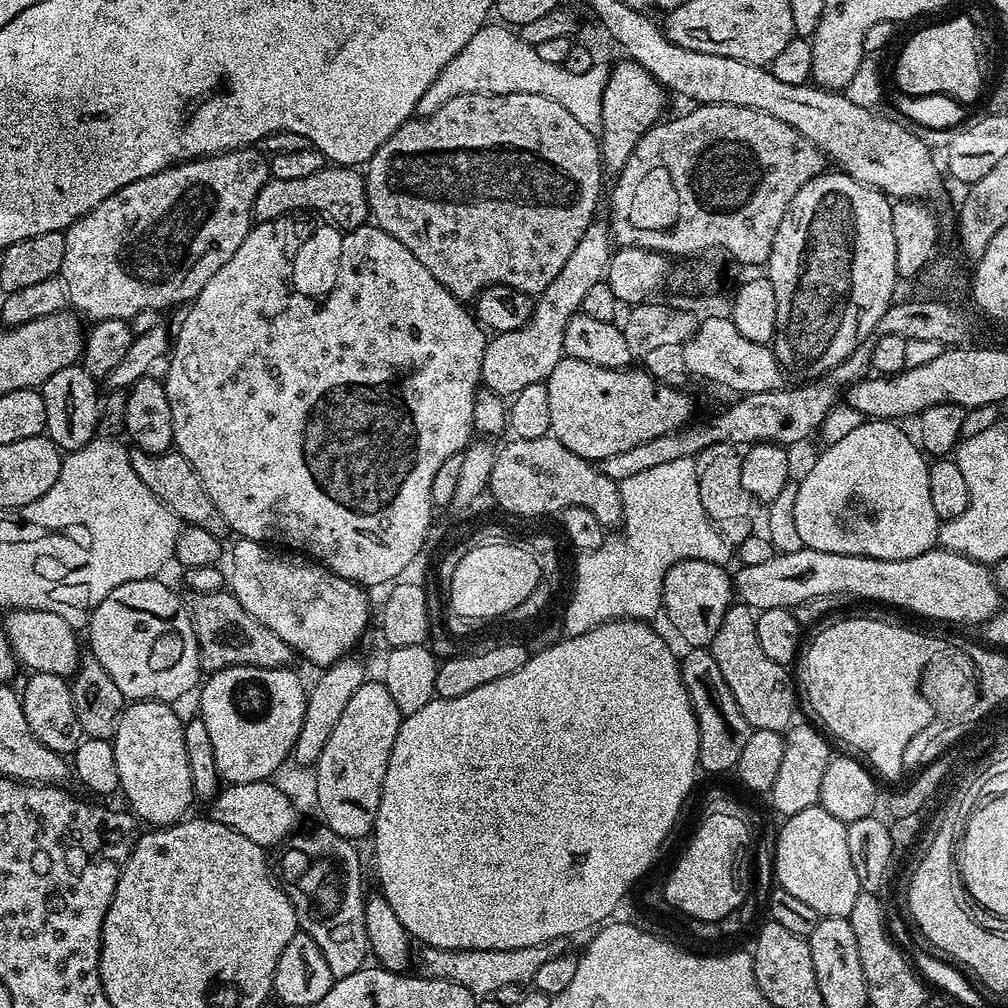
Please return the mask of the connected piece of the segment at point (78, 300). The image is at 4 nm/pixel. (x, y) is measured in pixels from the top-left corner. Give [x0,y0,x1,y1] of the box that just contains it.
[59,146,270,322]

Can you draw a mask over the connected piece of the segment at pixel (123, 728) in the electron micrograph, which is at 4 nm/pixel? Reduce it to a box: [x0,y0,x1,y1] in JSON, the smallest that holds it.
[111,700,194,826]

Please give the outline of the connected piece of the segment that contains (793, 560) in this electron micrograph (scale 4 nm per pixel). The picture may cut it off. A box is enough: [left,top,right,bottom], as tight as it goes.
[734,547,1002,625]

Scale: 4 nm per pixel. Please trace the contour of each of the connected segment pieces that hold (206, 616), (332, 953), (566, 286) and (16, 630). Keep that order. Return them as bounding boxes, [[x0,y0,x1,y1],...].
[[190,591,294,674],[278,826,370,981],[480,219,614,398],[2,608,82,678]]

